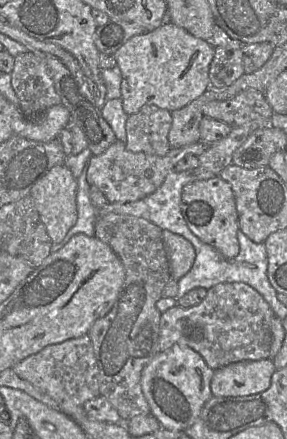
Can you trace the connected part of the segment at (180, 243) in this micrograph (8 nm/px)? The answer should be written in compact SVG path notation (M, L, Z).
M163 230L163 241L172 279L178 281L191 270L196 256L195 249L187 239L168 230Z

